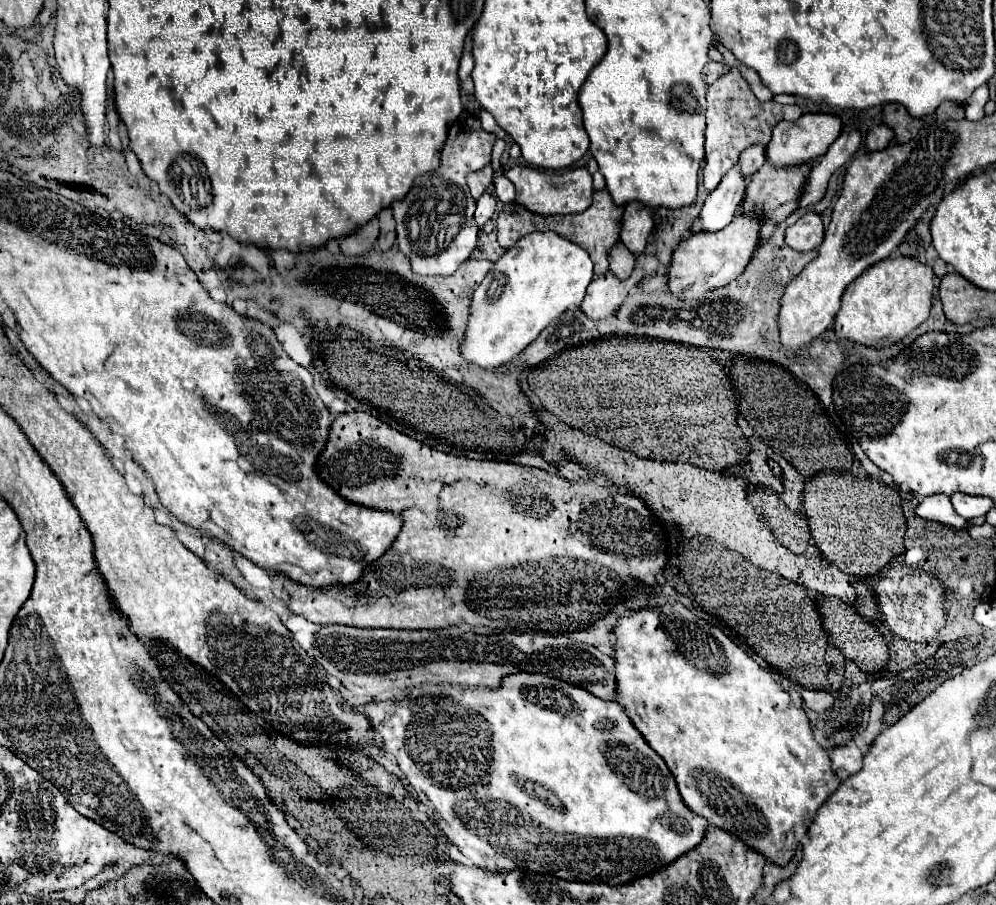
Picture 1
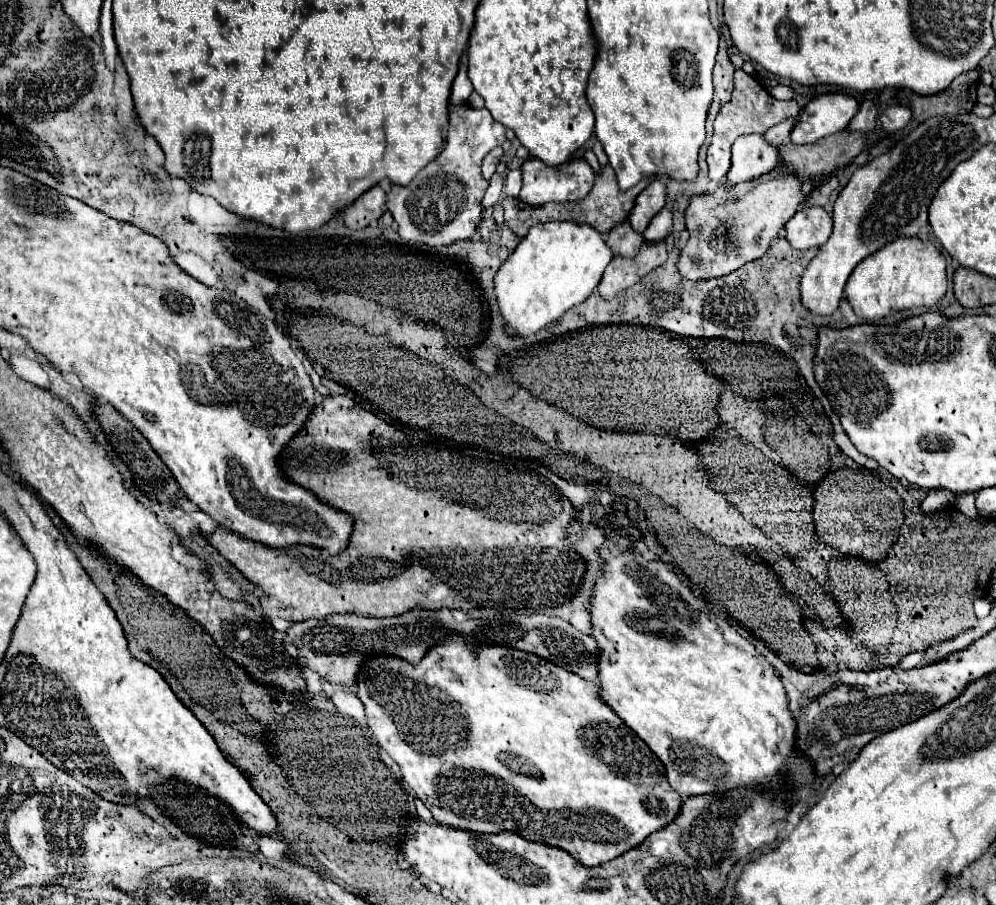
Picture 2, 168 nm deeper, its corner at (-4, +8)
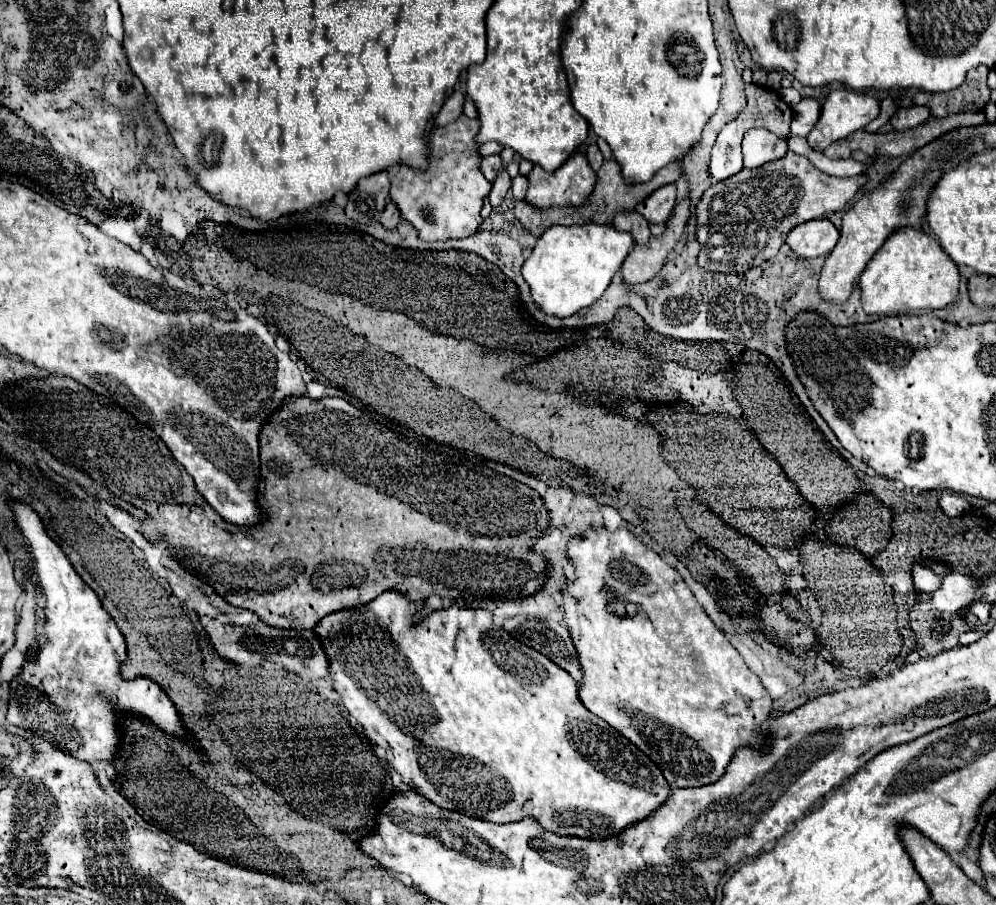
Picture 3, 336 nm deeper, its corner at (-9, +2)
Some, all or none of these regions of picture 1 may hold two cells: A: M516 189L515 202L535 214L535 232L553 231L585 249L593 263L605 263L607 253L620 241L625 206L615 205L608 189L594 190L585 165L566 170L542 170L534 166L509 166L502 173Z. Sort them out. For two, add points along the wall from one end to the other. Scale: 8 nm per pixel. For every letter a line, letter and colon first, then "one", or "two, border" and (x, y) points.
A: two, border (594, 190), (591, 195), (590, 204), (581, 212), (535, 215)

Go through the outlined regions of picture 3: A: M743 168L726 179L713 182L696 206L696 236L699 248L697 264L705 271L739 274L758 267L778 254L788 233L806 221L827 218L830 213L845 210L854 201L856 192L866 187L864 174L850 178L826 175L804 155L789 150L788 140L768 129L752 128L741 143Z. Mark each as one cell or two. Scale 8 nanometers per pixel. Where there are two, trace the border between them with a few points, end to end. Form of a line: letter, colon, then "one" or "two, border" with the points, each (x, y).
A: two, border (788, 149), (779, 158), (769, 160), (754, 168), (743, 168)

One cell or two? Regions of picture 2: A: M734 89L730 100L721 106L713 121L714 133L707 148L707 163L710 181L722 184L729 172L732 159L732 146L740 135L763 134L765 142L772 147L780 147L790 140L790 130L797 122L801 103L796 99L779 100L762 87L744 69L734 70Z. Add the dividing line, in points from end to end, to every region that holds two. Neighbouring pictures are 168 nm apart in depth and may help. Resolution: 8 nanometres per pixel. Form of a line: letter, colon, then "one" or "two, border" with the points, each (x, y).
A: two, border (796, 118), (782, 120), (771, 126), (764, 134)

